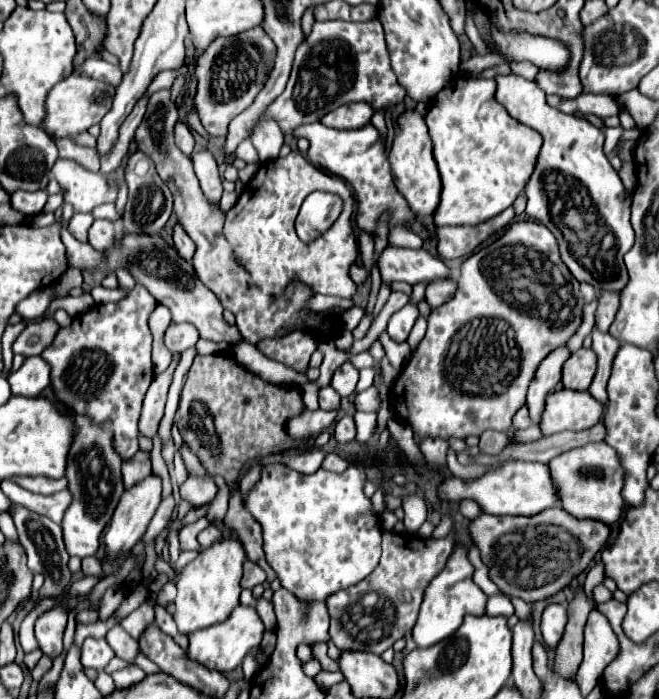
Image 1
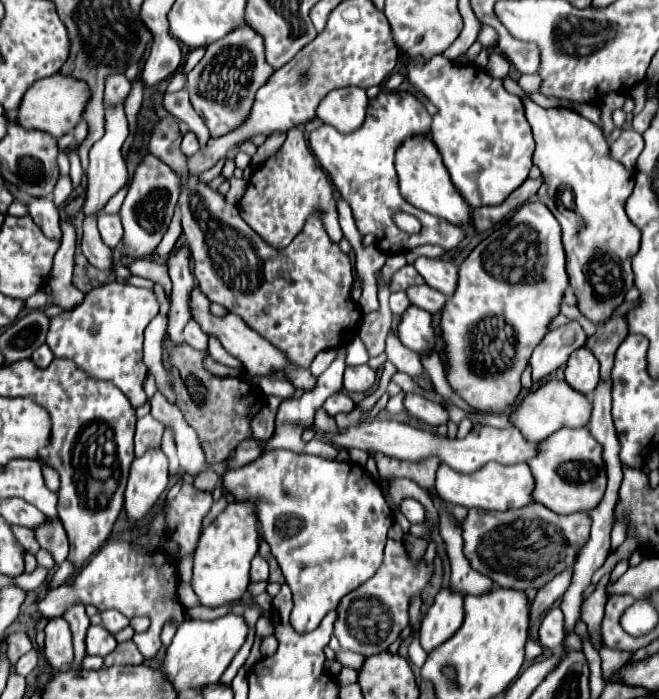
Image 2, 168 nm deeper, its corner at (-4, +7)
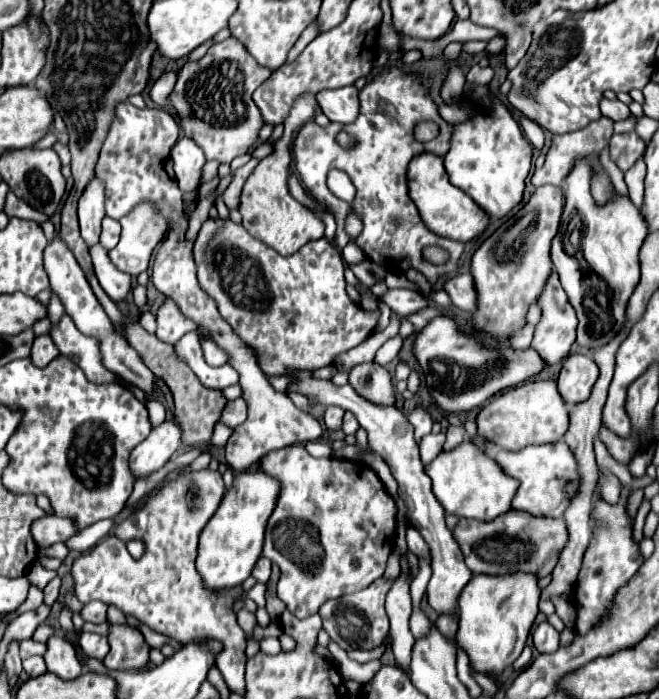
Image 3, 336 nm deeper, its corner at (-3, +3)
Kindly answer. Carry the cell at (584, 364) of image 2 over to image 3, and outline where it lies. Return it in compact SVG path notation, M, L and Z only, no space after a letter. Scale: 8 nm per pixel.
M568 355L558 375L558 391L566 403L584 401L598 379L598 367L588 355Z

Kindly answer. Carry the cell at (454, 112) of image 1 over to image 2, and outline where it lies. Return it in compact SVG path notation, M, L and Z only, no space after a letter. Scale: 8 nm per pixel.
M431 57L431 61L411 61L405 65L409 81L439 109L433 117L431 139L437 145L443 165L447 167L453 185L465 197L465 201L477 209L483 205L501 205L529 175L533 165L535 141L531 133L531 125L525 117L523 103L517 95L511 95L501 79L491 77L483 69L473 65L455 65L445 57Z

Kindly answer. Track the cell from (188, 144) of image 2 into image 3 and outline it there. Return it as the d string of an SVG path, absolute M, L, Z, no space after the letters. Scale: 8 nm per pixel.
M182 137L172 149L172 161L180 189L194 191L200 183L202 165L206 163L202 149L190 137Z

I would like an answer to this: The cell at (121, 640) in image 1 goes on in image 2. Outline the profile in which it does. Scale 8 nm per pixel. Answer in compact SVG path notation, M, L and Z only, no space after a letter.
M107 609L107 611L101 611L99 613L101 615L101 625L109 631L109 633L117 633L117 631L121 631L123 627L127 627L129 625L129 619L127 617L123 617L119 611L115 611L115 609Z

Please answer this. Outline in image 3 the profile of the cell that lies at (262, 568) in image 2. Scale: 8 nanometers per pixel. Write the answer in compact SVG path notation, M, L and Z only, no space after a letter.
M260 557L258 563L254 565L254 571L252 571L252 577L260 583L266 583L268 577L270 577L270 561L266 557Z

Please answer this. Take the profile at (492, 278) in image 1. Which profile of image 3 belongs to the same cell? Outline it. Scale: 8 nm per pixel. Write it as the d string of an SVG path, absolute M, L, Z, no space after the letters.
M552 185L538 187L530 201L506 223L502 223L474 253L470 273L476 289L476 311L472 327L484 331L492 339L510 339L526 325L526 313L544 291L554 271L550 259L550 243L558 231L562 215L562 191Z

